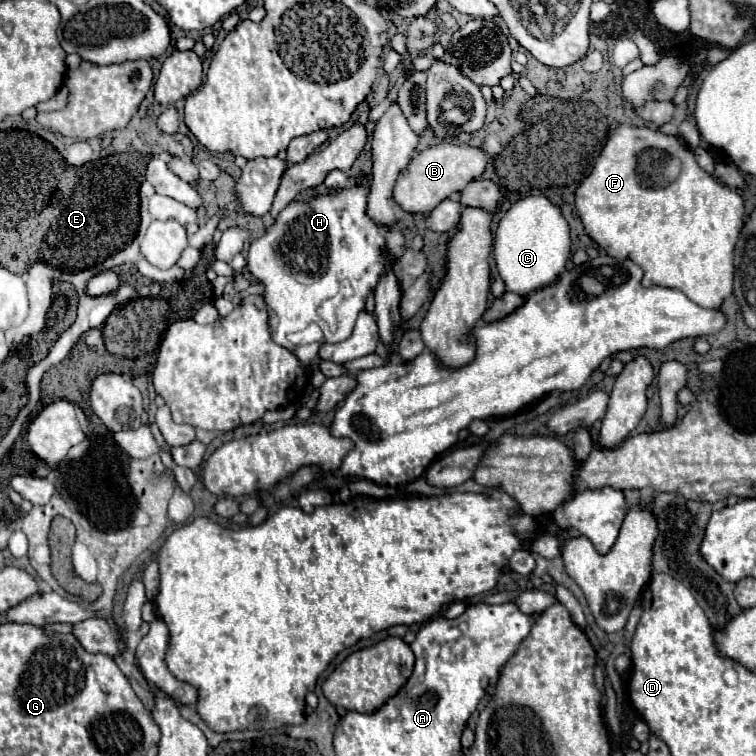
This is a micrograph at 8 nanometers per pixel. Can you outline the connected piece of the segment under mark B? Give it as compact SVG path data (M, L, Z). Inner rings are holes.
M439 142L429 146L427 150L419 152L409 166L399 174L393 190L393 200L407 212L425 214L431 212L439 202L449 198L453 192L463 190L465 184L479 178L485 172L487 156L481 148L469 144L453 144L453 142Z

